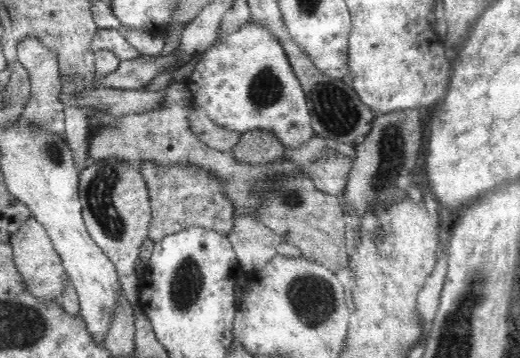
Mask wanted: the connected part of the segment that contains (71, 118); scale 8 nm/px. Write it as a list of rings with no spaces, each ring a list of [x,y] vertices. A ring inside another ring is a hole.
[[[74,105],[67,106],[64,110],[67,143],[70,145],[79,172],[89,165],[87,134],[90,130],[87,118],[89,115],[94,115],[94,112],[96,112],[94,107]]]

